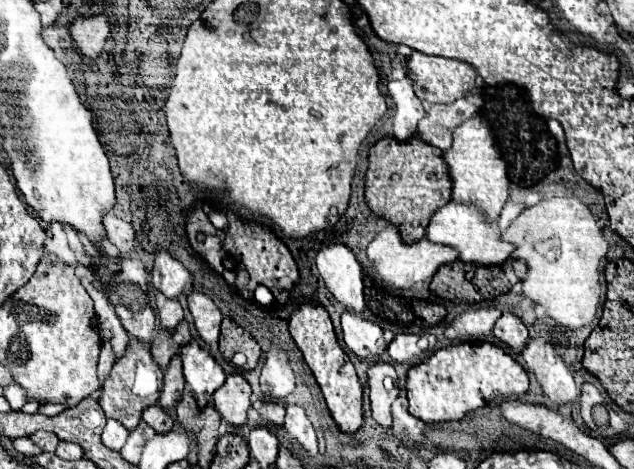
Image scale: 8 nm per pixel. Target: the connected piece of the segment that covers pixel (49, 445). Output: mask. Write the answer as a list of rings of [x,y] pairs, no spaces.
[[[37,430],[37,432],[33,432],[29,438],[31,438],[43,452],[53,452],[55,446],[57,446],[57,442],[59,442],[59,438],[57,438],[53,432],[45,432],[45,430]]]

